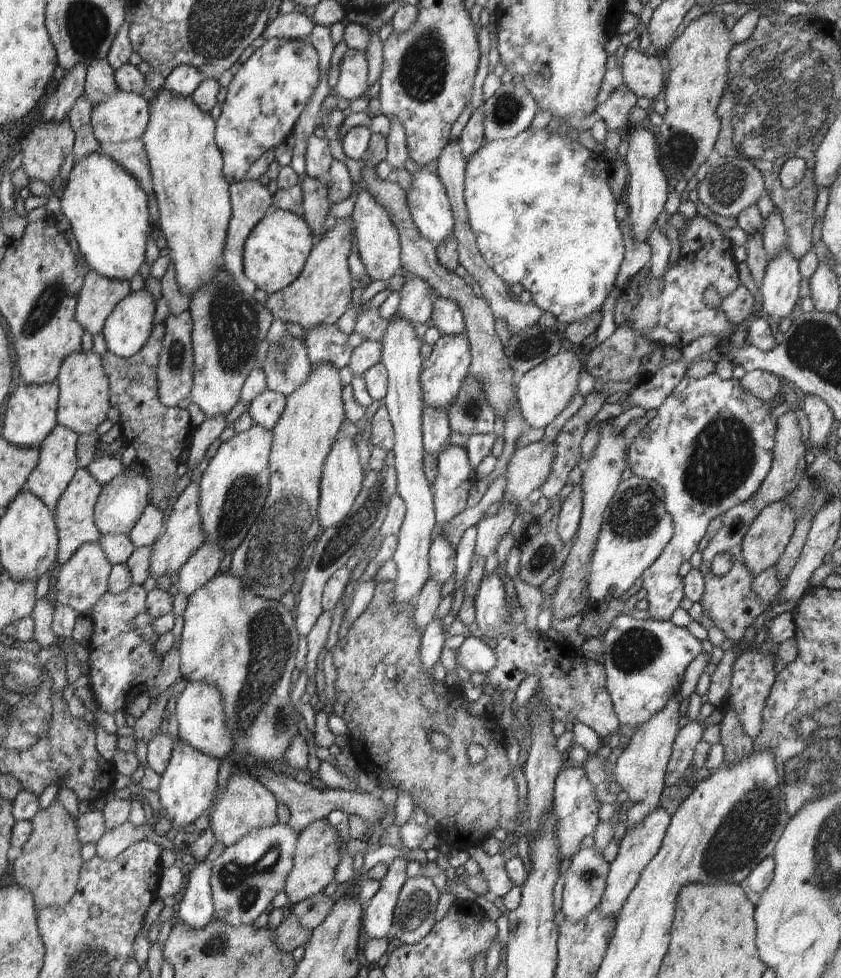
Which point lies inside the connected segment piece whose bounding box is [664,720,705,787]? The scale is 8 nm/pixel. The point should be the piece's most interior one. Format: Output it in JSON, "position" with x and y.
{"position":[682,755]}

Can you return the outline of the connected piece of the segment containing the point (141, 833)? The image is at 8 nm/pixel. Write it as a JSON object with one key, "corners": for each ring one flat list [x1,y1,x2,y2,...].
{"corners":[[130,822,114,828,114,830,106,830,105,834,98,840,96,846,96,856,102,858,102,860,114,860,116,856,119,856,128,846,133,843,148,840,154,842,162,849,166,848,170,842,166,842,164,837,158,836,155,833,153,827,144,826,132,826]]}

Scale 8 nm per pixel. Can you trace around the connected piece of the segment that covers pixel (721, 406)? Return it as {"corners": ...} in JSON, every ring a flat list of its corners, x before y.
{"corners":[[716,373,704,378,682,378,672,394,656,410,656,416,647,421,646,432,636,436,627,448,627,466,635,476,656,480,664,488,664,507,672,518,672,539,660,557,641,576,643,588,648,591,648,618,670,621,680,602,685,598,680,567,698,551,700,540,716,518,747,502,764,483,772,467,777,420,770,416,776,404,766,404,740,387,739,380,722,380]]}

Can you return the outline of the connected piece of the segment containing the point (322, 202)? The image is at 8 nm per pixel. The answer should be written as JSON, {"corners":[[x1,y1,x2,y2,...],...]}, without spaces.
{"corners":[[307,175,301,177,300,185,304,191,304,211,301,218,308,224,317,241,318,237,326,232,323,226,331,208,327,186]]}

